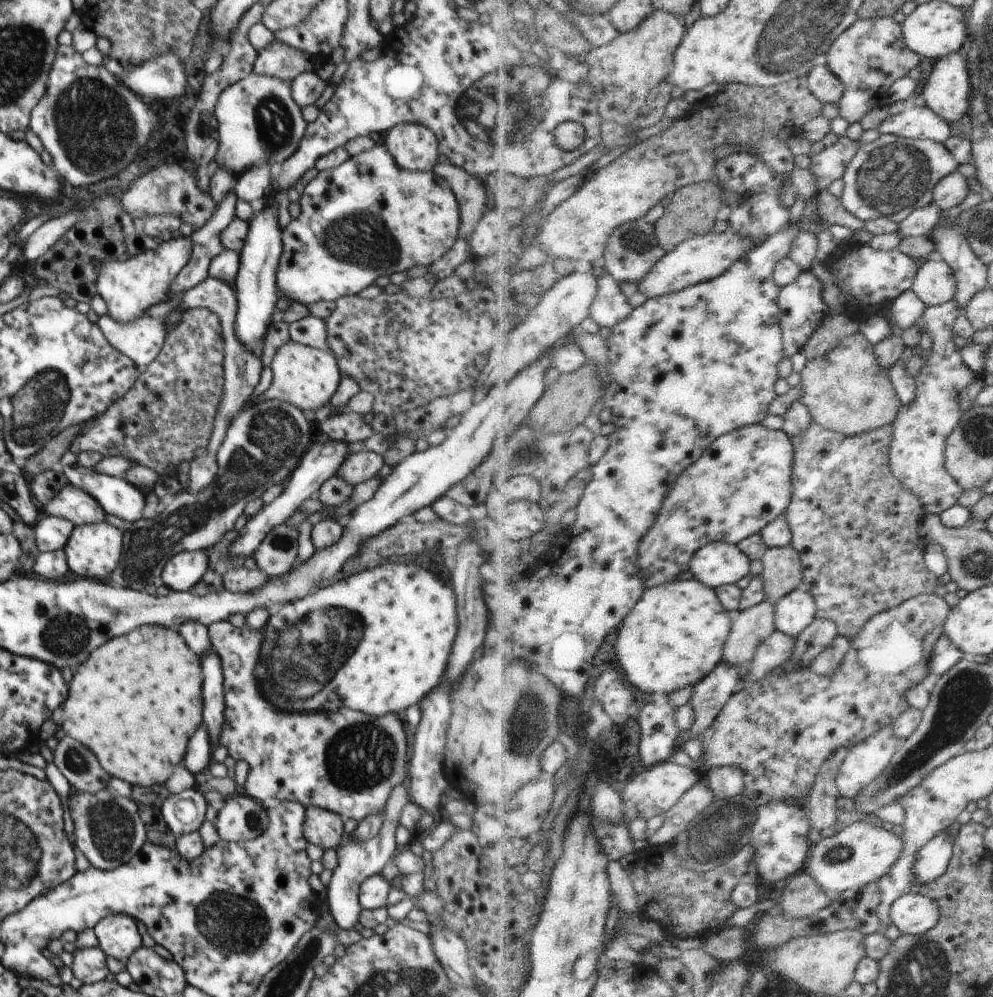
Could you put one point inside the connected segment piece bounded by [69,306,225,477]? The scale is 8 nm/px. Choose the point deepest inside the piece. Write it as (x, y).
(168, 414)

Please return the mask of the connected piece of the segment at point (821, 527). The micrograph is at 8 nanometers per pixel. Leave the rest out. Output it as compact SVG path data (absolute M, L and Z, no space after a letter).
M814 421L806 432L803 432L799 437L792 437L797 450L793 476L793 487L795 490L792 504L788 507L785 515L788 517L794 533L792 546L802 554L803 558L805 579L800 588L810 591L816 597L819 608L818 616L821 619L831 618L835 620L839 626L839 634L850 637L852 640L857 638L863 628L876 615L899 607L920 595L933 595L934 592L938 592L938 586L941 584L940 577L928 568L927 548L929 544L922 540L922 536L920 536L922 523L930 513L928 507L915 492L906 488L906 485L895 475L891 465L891 448L895 432L896 425L894 424L861 435L848 436L826 428L824 425Z

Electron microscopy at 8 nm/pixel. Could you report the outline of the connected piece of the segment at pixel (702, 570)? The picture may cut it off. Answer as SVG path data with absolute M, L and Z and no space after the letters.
M714 541L695 554L690 571L696 579L717 589L744 580L752 570L751 561L740 545Z

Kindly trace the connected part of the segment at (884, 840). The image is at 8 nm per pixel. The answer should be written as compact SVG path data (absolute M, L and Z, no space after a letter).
M855 822L814 845L805 871L810 872L824 890L836 896L854 887L879 883L903 857L906 847L904 837L892 830L868 822Z

